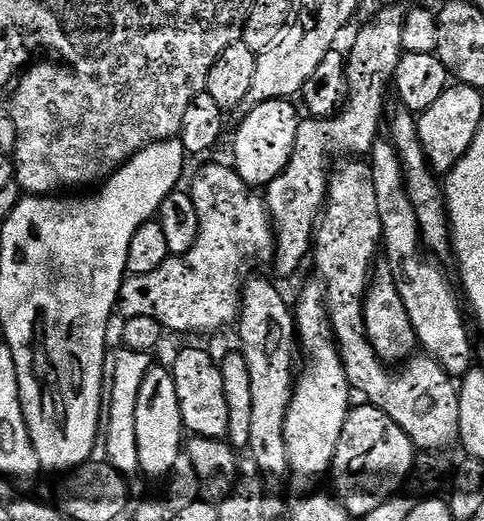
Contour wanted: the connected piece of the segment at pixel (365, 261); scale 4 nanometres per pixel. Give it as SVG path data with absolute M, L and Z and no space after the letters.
M344 158L340 164L331 169L328 178L328 195L325 205L317 221L314 233L312 262L315 262L319 274L324 281L325 304L328 317L333 326L333 337L340 349L344 373L349 385L361 392L363 399L378 410L382 410L412 439L412 445L421 453L448 452L455 449L460 442L460 394L453 377L442 370L442 366L427 354L416 354L403 361L399 370L385 366L372 350L365 334L364 295L371 279L371 269L375 254L379 253L383 239L381 234L381 218L378 216L378 202L374 198L374 178L371 167L360 158Z

